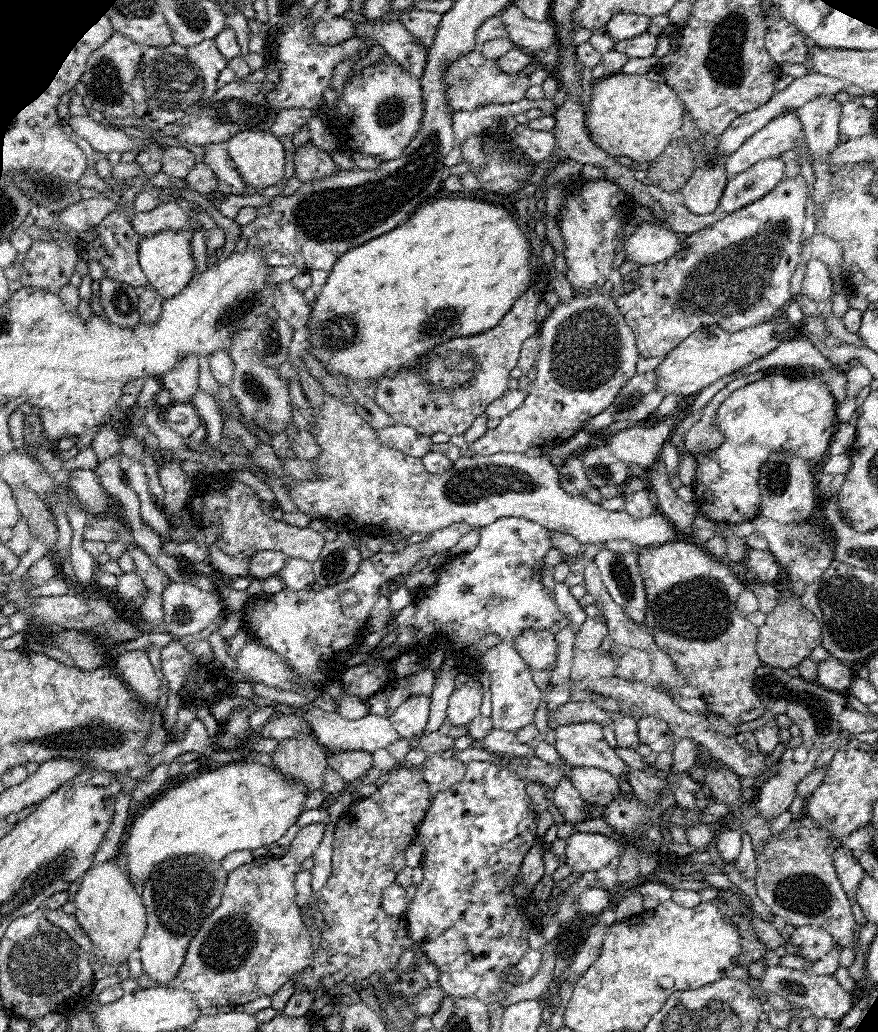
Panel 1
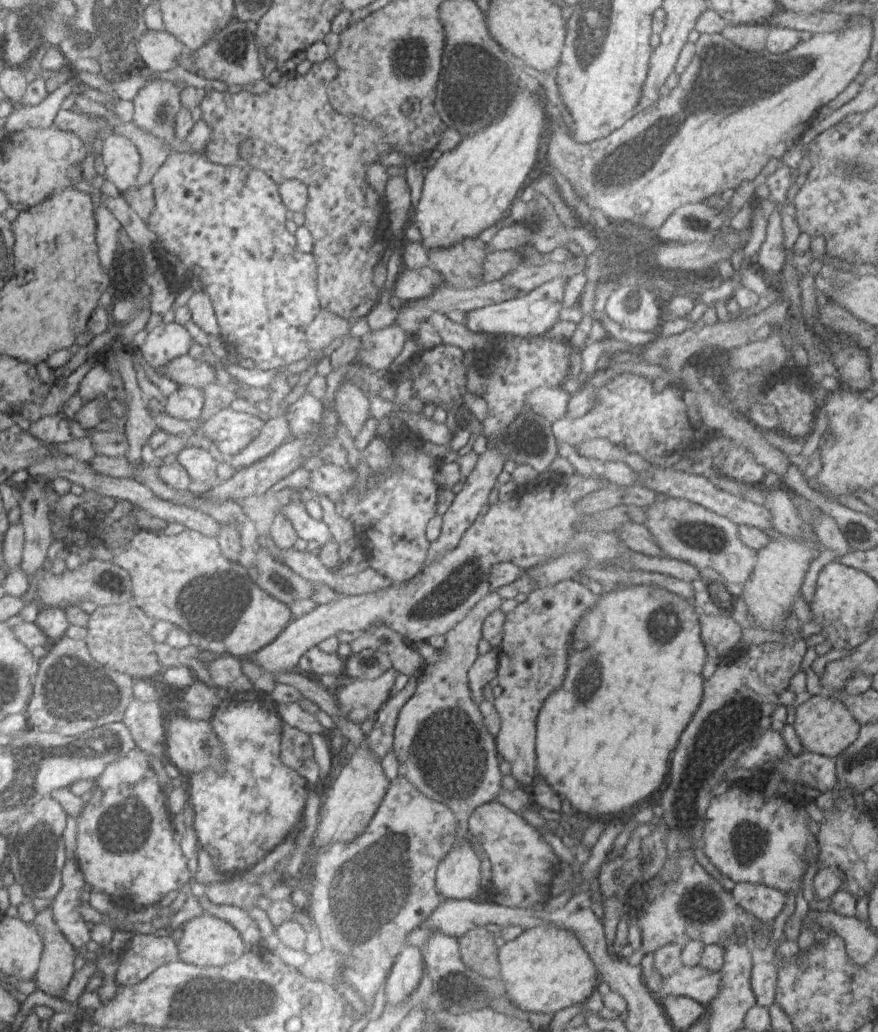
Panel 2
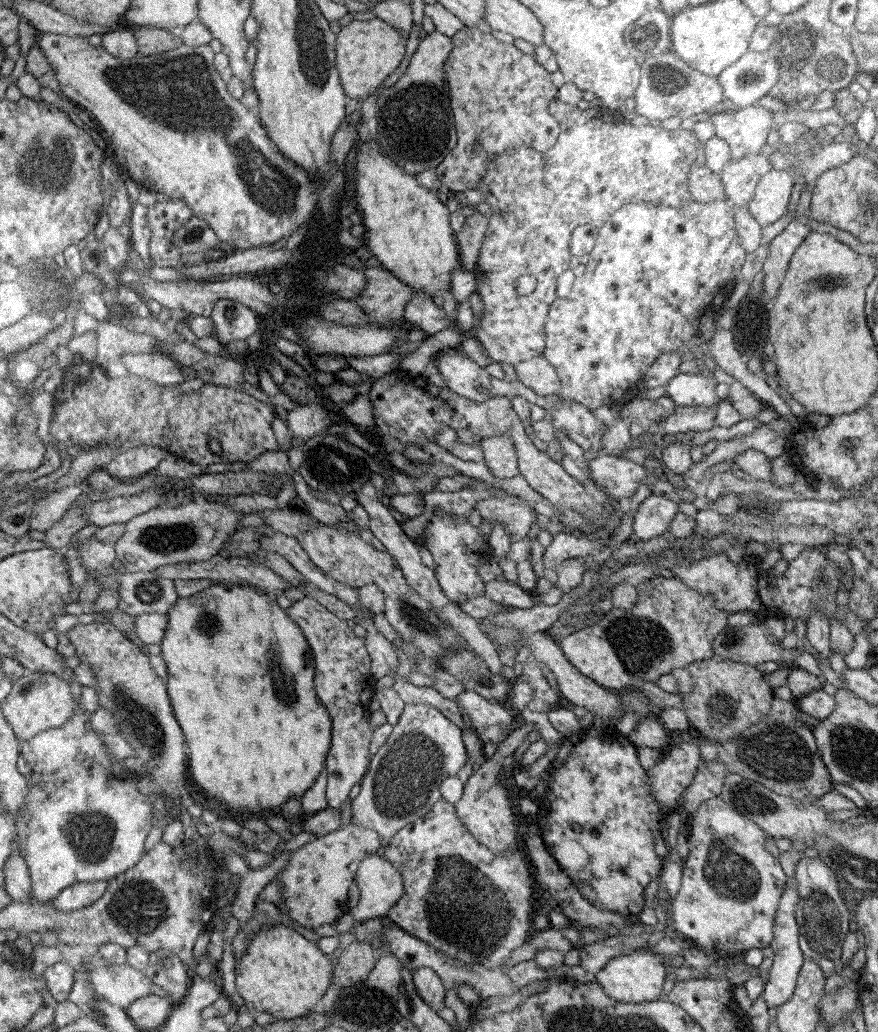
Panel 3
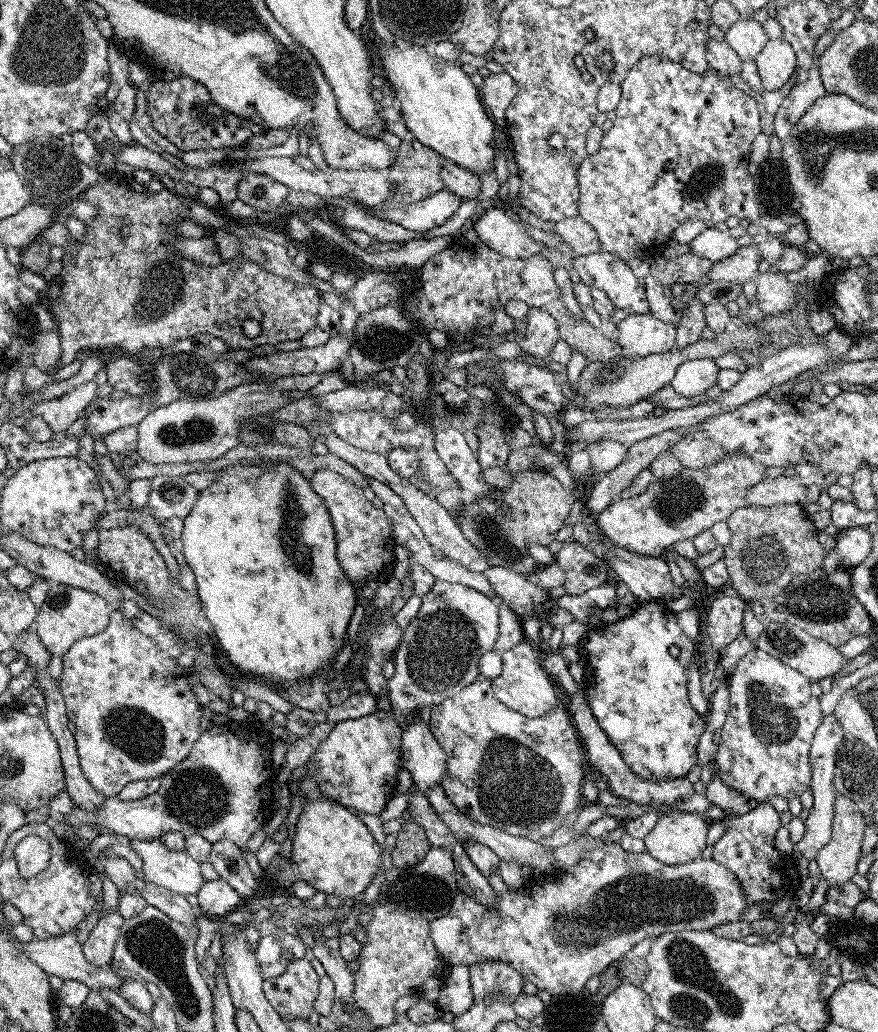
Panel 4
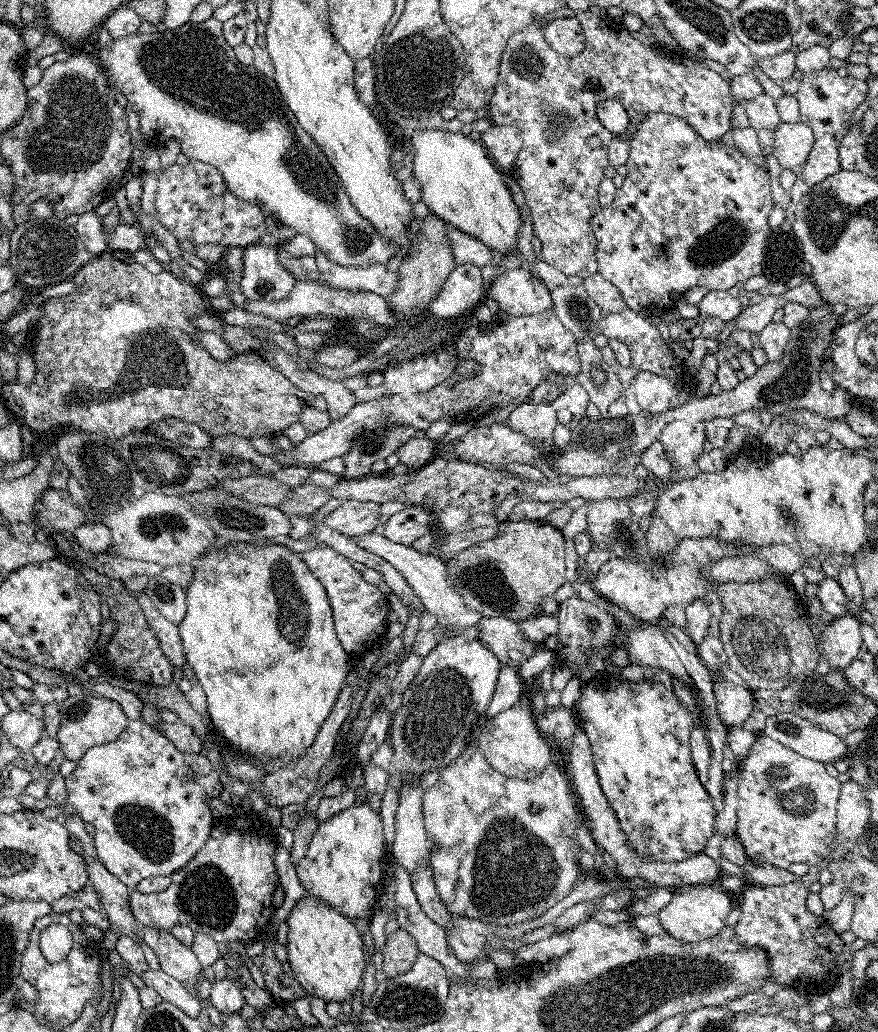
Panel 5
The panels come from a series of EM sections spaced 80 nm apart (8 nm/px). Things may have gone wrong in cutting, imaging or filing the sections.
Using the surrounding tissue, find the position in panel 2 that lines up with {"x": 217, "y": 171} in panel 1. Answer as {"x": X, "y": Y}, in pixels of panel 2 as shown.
{"x": 852, "y": 694}

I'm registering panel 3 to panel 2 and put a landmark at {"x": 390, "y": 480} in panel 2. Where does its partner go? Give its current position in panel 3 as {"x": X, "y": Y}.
{"x": 467, "y": 511}

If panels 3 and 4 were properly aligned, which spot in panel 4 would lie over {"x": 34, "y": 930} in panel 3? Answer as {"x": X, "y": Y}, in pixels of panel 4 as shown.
{"x": 94, "y": 827}

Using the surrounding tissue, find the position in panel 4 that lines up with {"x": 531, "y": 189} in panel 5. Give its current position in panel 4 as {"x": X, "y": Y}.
{"x": 519, "y": 135}

